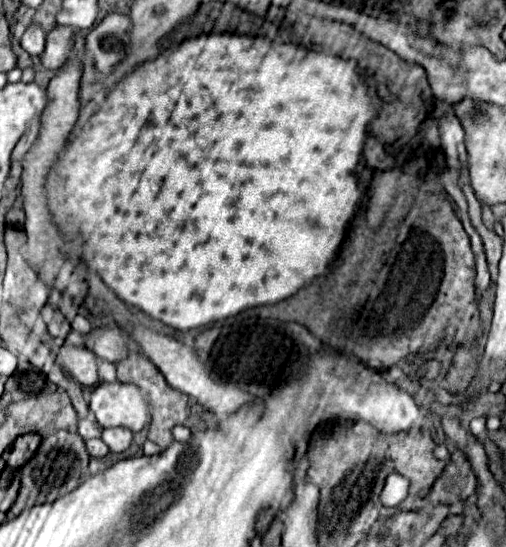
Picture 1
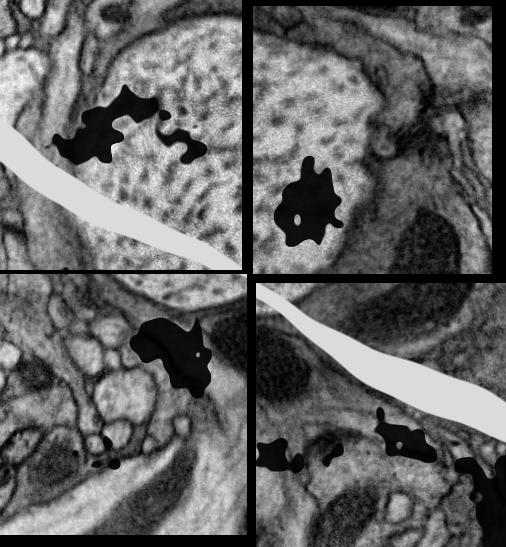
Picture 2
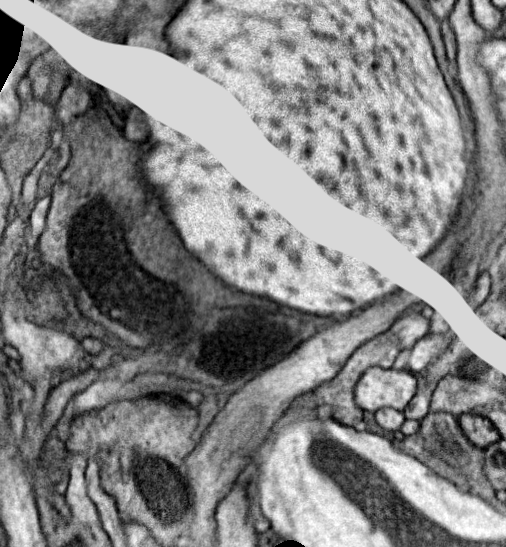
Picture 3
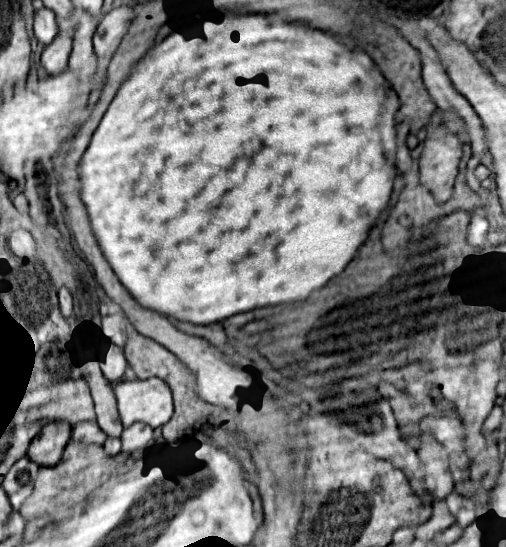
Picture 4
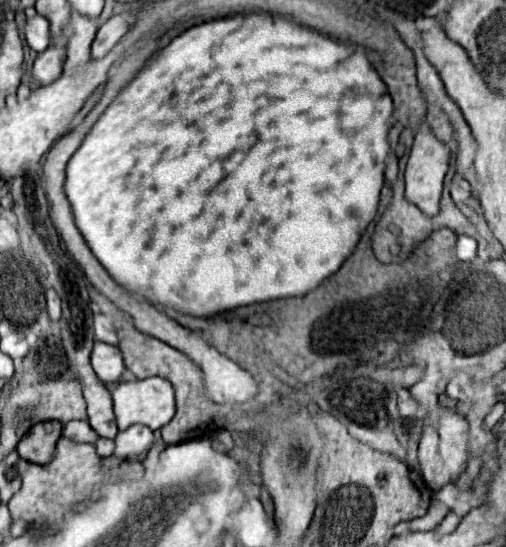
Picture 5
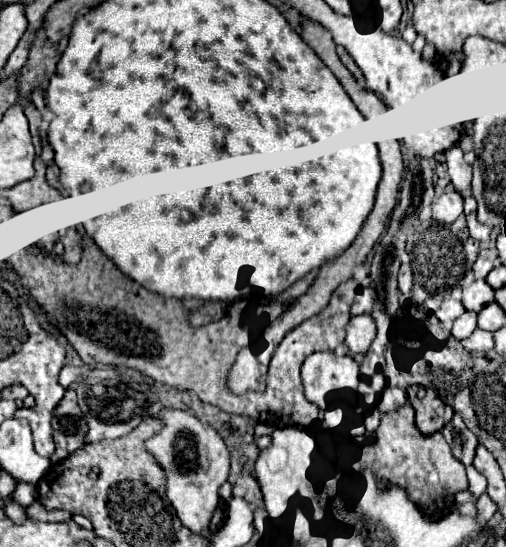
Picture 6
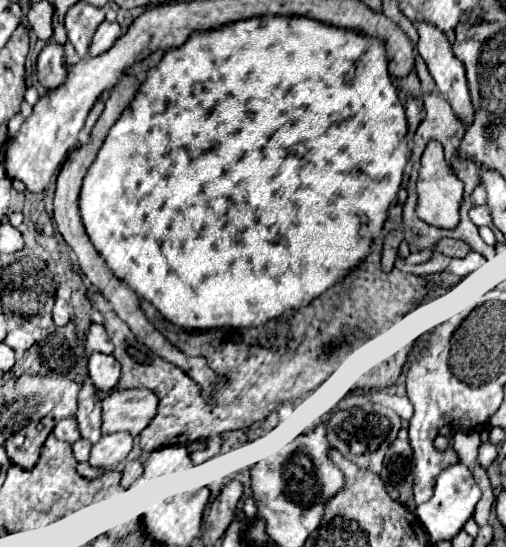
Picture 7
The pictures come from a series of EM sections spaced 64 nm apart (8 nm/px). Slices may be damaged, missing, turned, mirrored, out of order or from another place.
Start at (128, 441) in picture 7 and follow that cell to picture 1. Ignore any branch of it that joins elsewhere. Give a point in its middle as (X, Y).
(119, 439)

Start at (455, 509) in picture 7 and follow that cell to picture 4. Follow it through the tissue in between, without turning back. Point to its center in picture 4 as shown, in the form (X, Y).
(449, 431)

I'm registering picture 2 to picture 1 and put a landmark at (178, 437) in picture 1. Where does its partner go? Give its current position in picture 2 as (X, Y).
(178, 430)

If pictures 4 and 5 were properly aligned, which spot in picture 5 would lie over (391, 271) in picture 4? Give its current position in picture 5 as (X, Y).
(387, 277)

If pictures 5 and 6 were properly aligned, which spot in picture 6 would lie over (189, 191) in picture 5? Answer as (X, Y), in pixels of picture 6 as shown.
(266, 179)

